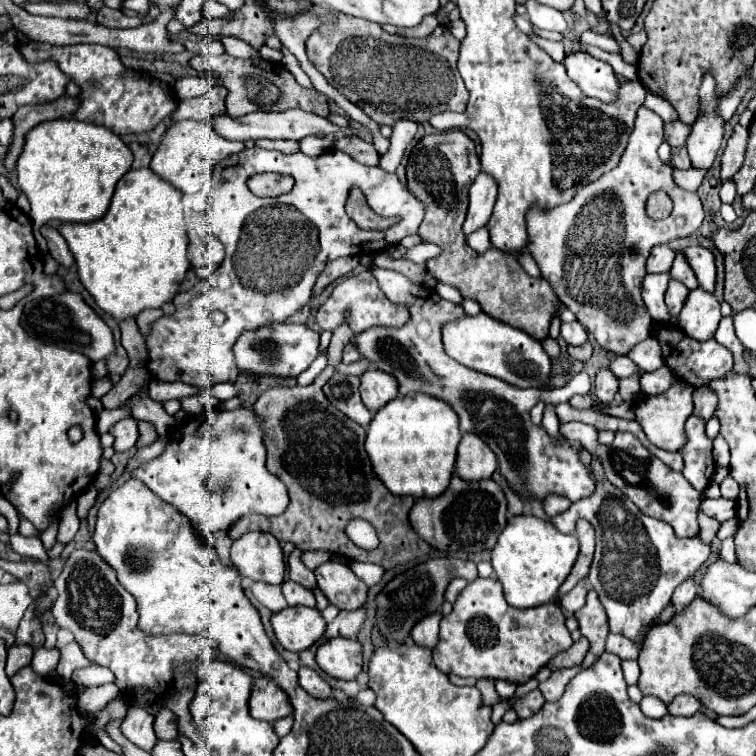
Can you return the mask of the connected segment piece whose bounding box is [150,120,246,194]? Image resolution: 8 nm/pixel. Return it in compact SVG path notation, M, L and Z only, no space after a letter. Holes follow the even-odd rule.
M182 120L172 124L166 134L164 140L160 144L160 148L156 150L150 168L166 182L170 182L176 190L184 192L184 194L192 194L196 190L200 190L204 174L214 170L216 162L220 162L224 156L242 152L246 146L244 142L232 142L226 140L222 136L218 136L212 126L208 122L196 122L196 120ZM178 152L188 152L188 154L178 154ZM164 168L164 172L162 172Z

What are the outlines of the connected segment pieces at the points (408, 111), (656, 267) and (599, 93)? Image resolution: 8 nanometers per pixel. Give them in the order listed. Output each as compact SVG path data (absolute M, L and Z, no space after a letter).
M344 14L338 16L338 24L318 28L310 34L306 54L318 72L372 120L392 126L400 118L426 122L446 110L466 110L468 90L456 68L460 42L446 26L440 24L430 36L418 40L390 36L376 22Z
M666 244L662 246L654 246L652 252L650 252L650 258L646 262L646 272L652 274L652 272L668 272L672 268L672 262L674 262L674 250L670 250Z
M572 52L564 58L568 76L582 88L586 96L600 98L602 102L612 102L616 98L618 82L610 64L586 54Z

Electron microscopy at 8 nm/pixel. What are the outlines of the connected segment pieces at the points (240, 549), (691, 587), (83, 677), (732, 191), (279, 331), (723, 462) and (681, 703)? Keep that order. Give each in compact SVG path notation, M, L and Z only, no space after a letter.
M248 532L232 542L230 560L234 568L252 580L282 584L286 564L280 542L268 532Z
M688 578L684 580L684 584L680 584L672 596L672 602L674 602L674 608L676 608L676 614L682 612L686 608L686 604L692 602L692 598L698 594L698 584L694 582L694 578Z
M90 666L90 668L82 668L82 670L74 670L72 680L80 680L86 686L98 686L98 684L106 684L106 682L116 682L116 676L112 676L112 672L108 668Z
M728 178L728 180L722 182L720 198L722 198L722 202L726 202L726 204L732 204L732 202L734 202L734 198L736 198L736 186L734 186L734 180L732 180L732 178Z
M268 324L268 328L260 328L256 332L244 332L240 340L234 344L236 364L242 374L254 376L282 376L282 378L296 378L304 372L314 358L318 356L320 346L320 332L308 328L306 324Z
M716 438L714 440L714 458L716 458L716 464L720 468L728 468L730 466L730 452L728 452L728 444L724 438Z
M682 694L682 696L676 696L676 700L672 700L672 704L668 704L668 714L672 714L672 716L692 716L700 708L702 708L702 704L694 696Z

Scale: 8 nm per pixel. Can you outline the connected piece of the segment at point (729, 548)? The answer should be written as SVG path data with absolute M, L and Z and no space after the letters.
M726 538L726 540L722 540L720 560L724 560L724 562L736 562L736 552L734 552L734 538Z

